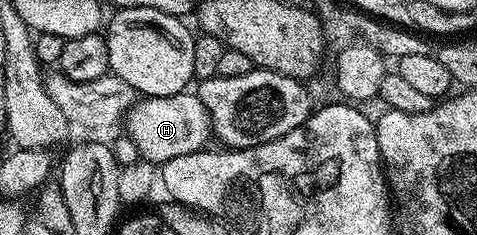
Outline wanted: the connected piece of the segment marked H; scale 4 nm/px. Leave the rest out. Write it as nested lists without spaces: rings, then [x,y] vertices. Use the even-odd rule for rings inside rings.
[[[185,90],[173,96],[140,98],[127,109],[128,136],[145,161],[161,166],[180,155],[201,151],[207,145],[204,143],[210,140],[212,130],[208,111],[206,106],[202,106],[199,95],[192,93],[191,96],[190,93],[191,91]]]

